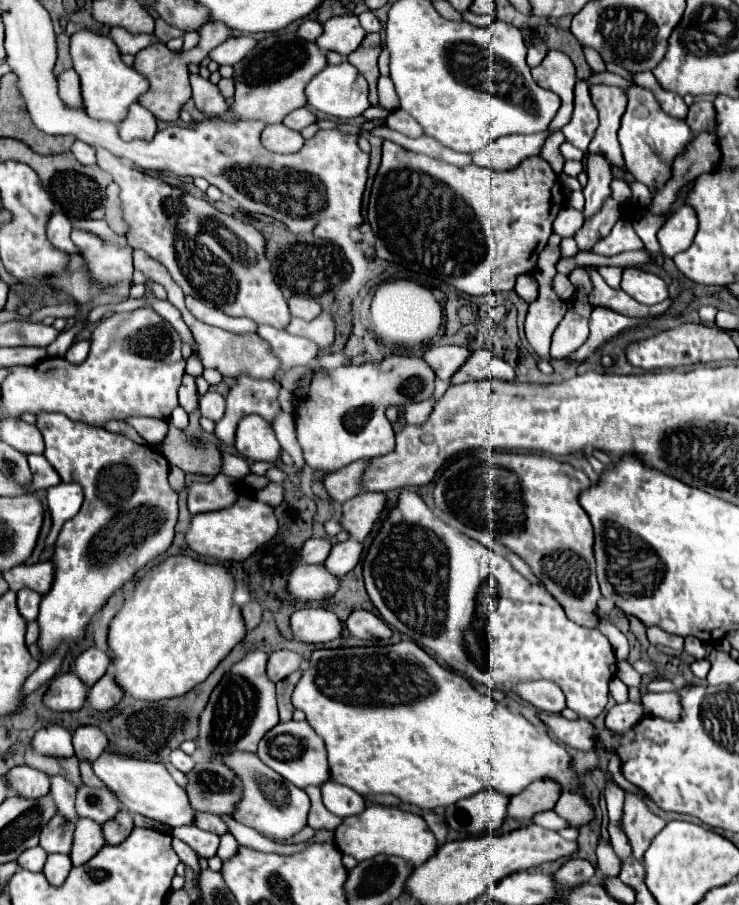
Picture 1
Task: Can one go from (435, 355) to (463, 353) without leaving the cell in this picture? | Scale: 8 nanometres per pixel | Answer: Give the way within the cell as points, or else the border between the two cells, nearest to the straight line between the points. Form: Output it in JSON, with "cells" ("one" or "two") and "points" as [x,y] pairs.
{"cells":"one","points":[[449,352]]}

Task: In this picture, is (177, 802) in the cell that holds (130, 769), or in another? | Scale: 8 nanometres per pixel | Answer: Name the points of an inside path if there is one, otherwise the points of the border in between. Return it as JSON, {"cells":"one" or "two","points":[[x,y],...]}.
{"cells":"one","points":[[150,796]]}

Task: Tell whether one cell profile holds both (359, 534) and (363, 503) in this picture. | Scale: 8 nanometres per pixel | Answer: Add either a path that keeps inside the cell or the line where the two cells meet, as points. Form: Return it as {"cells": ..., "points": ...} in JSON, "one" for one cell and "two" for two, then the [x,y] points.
{"cells":"one","points":[[363,519]]}

